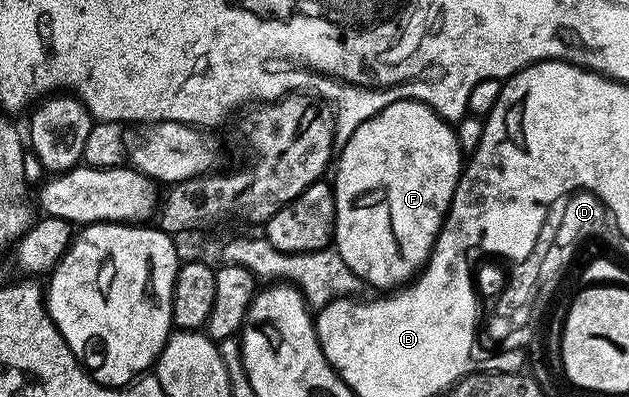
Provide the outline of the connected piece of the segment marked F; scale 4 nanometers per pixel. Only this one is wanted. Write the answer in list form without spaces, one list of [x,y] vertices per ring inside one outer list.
[[[400,99],[394,100],[394,105],[389,105],[377,118],[366,120],[365,124],[356,129],[353,136],[348,141],[344,142],[343,151],[339,159],[344,161],[345,169],[336,166],[335,173],[345,173],[345,177],[349,177],[349,181],[357,181],[357,185],[361,185],[361,181],[369,181],[369,177],[377,177],[377,185],[381,185],[381,181],[385,181],[385,177],[393,177],[393,245],[389,245],[389,241],[373,241],[373,245],[361,245],[361,249],[357,249],[357,245],[353,245],[353,241],[335,241],[335,249],[337,252],[345,249],[345,254],[342,255],[347,263],[347,267],[353,269],[366,286],[374,285],[377,289],[393,289],[405,287],[410,284],[429,264],[429,255],[433,248],[437,245],[437,238],[440,237],[442,229],[445,228],[445,219],[449,216],[449,208],[453,205],[453,197],[457,194],[457,185],[461,182],[463,176],[463,154],[459,147],[459,139],[457,138],[457,130],[448,121],[444,121],[440,113],[435,112],[431,107],[427,107],[418,101],[403,101]]]

